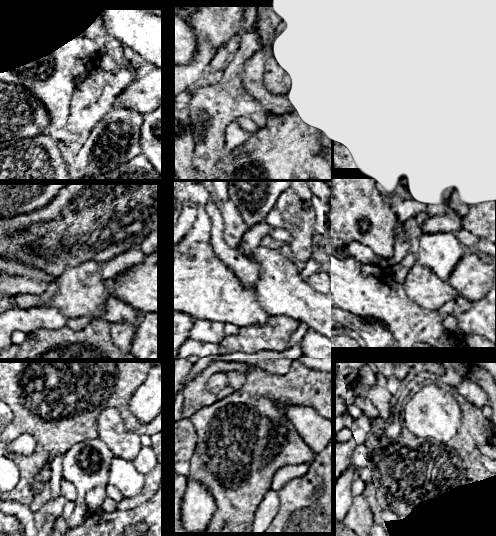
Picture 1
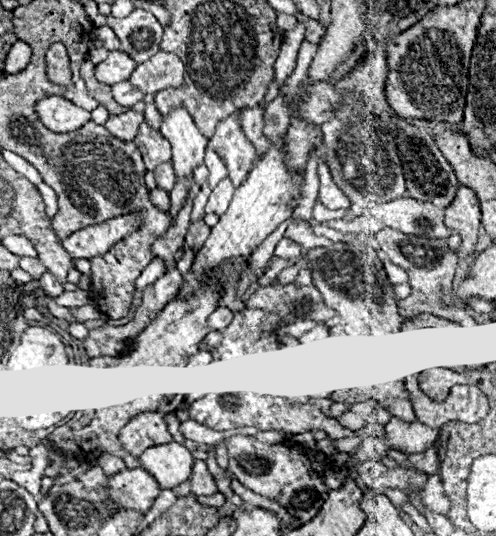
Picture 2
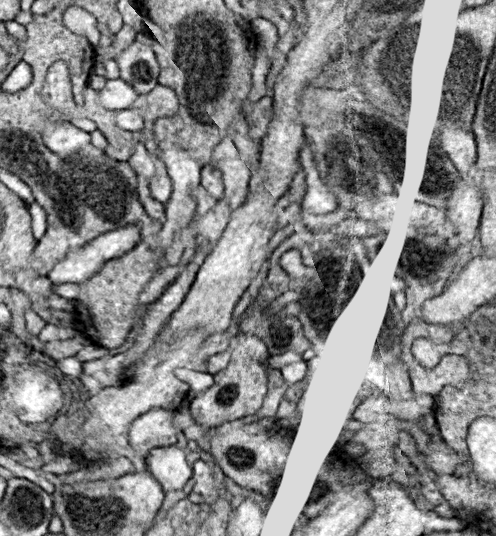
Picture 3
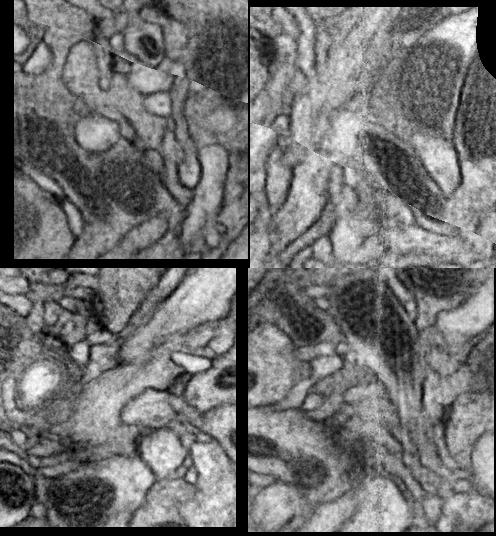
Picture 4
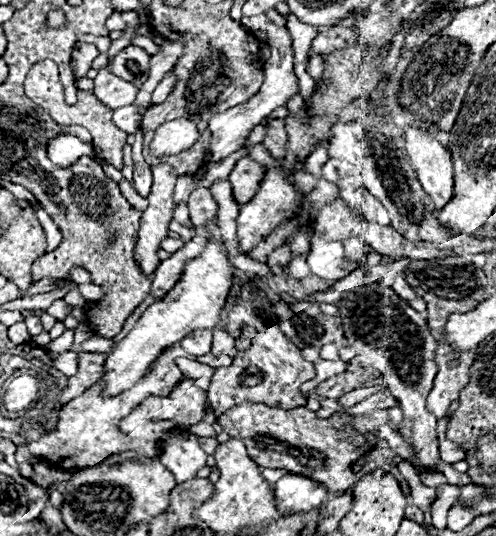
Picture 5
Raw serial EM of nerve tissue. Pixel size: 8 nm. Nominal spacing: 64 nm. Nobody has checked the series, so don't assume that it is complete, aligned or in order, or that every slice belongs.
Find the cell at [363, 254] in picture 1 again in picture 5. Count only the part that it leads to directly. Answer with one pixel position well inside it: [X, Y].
[196, 370]

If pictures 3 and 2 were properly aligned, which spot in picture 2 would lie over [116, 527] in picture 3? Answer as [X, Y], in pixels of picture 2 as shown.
[105, 526]

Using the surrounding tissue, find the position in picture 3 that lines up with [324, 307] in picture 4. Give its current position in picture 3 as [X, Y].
[296, 313]

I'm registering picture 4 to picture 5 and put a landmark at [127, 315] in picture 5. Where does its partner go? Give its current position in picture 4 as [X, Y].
[134, 312]

